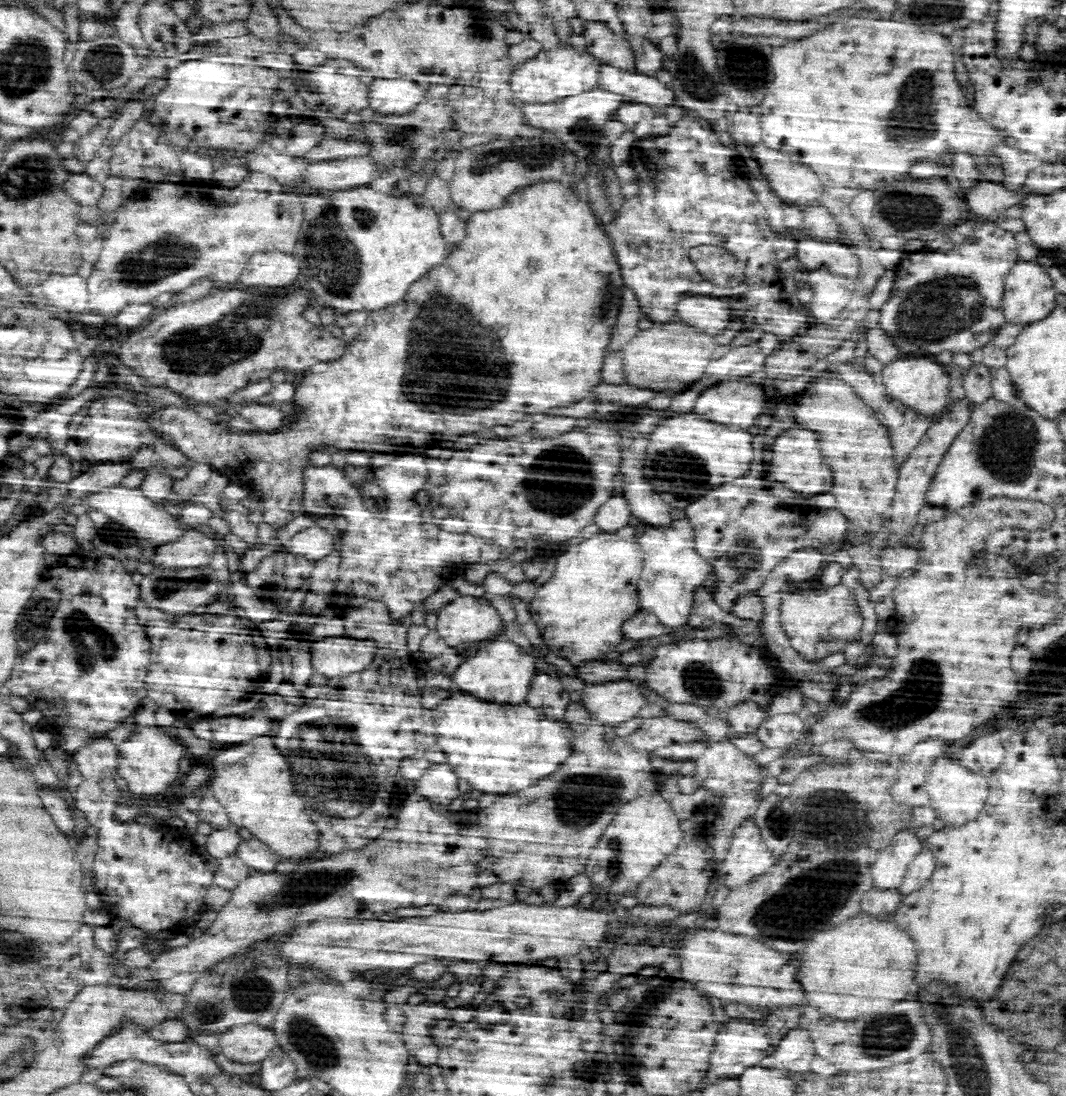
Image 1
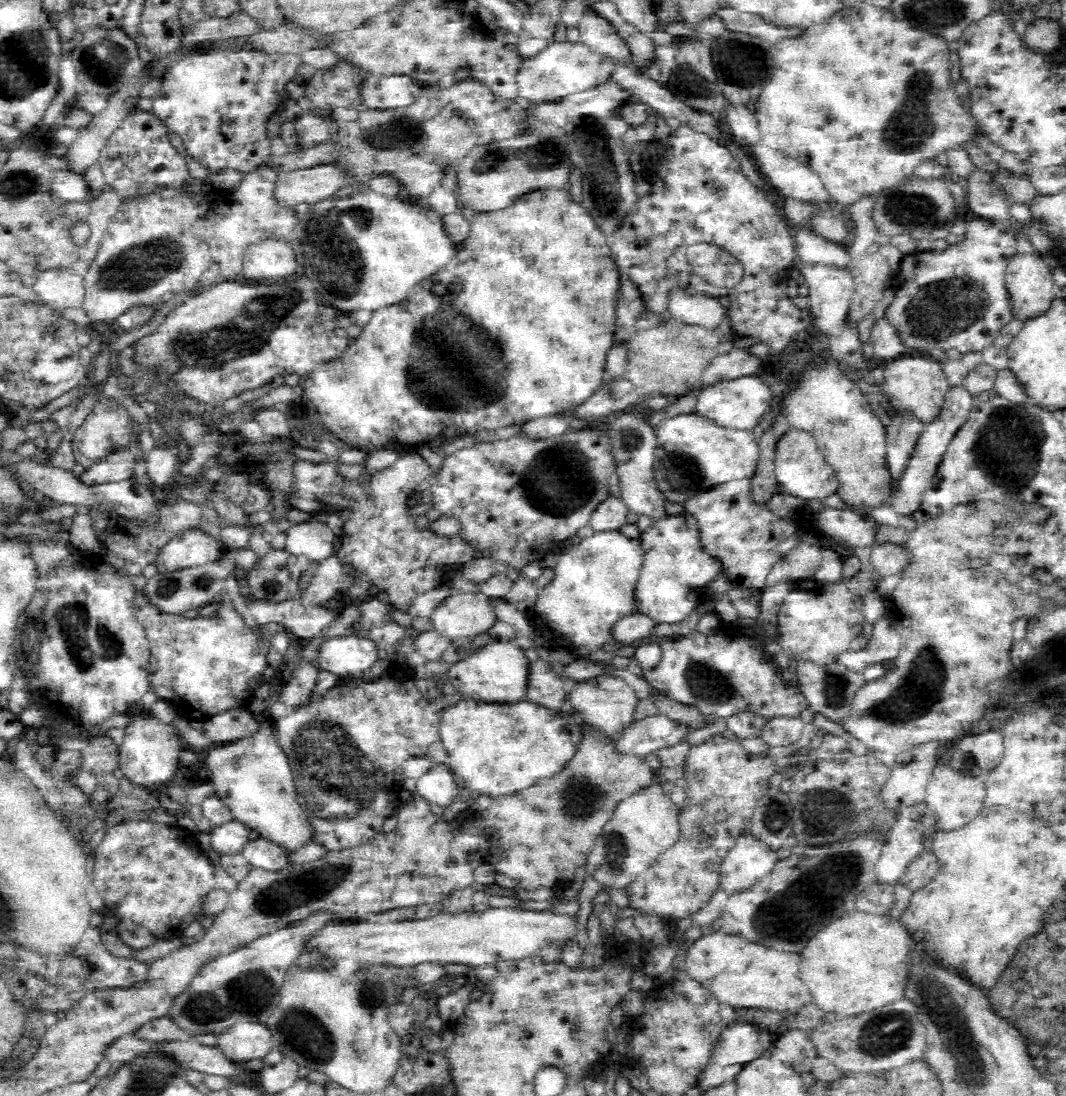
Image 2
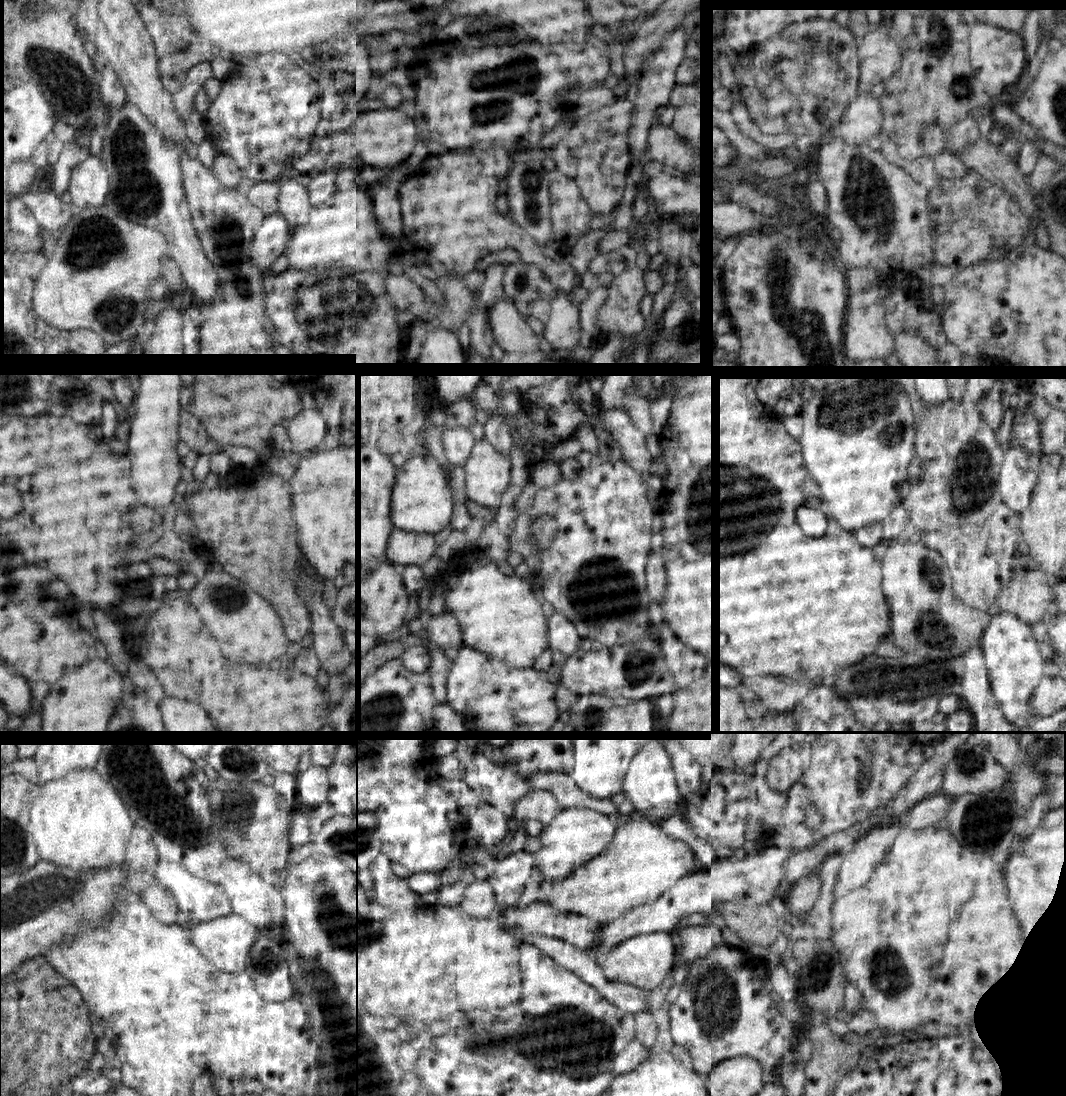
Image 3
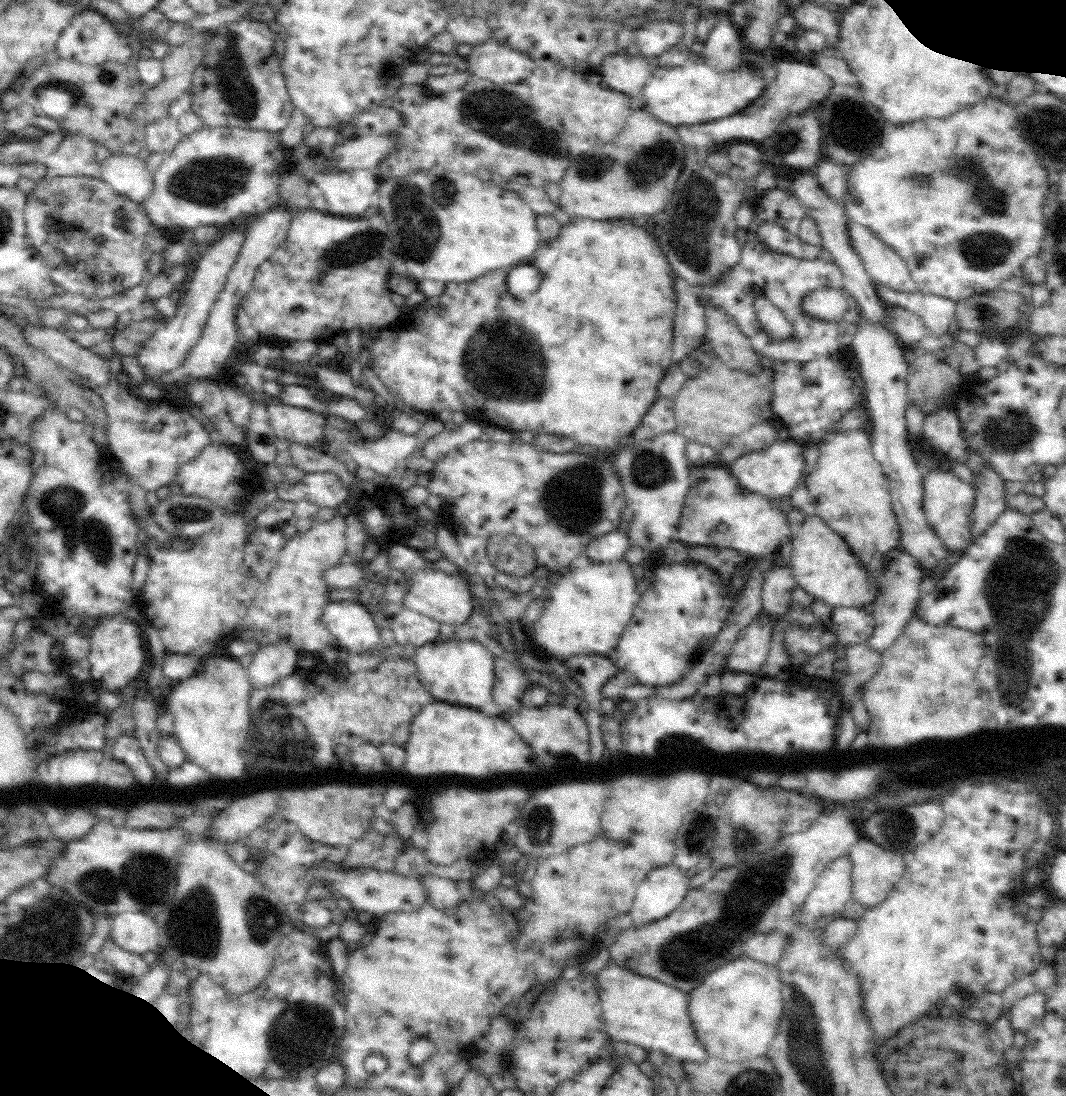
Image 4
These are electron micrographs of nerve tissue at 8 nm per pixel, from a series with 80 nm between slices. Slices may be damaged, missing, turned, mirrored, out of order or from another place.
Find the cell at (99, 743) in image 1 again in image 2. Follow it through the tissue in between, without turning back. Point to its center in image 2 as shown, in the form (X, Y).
(102, 754)

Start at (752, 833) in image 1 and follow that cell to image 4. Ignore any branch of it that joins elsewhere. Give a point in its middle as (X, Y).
(663, 892)

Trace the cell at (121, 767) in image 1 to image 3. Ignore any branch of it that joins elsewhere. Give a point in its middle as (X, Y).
(382, 139)

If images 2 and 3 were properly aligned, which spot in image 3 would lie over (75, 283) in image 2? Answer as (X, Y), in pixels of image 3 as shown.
(861, 141)

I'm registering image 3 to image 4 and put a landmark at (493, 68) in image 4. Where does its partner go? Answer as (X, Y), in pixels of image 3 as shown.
(1017, 468)

